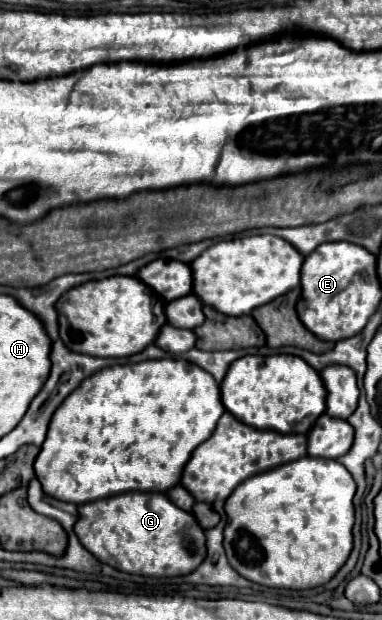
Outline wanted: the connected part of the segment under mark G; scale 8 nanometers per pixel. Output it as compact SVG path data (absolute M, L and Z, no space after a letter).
M130 491L78 505L74 531L80 543L96 559L136 575L186 575L206 557L204 531L196 523L194 515L178 509L164 493Z

